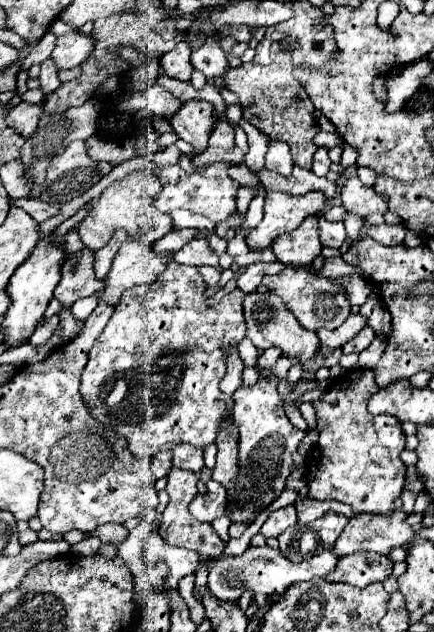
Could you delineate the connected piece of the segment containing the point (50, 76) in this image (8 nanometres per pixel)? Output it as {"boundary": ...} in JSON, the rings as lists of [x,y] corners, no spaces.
{"boundary":[[[47,59],[47,61],[41,63],[39,81],[41,81],[41,91],[43,91],[43,95],[51,95],[51,93],[61,85],[61,81],[57,79],[57,67],[53,65],[51,59]]]}

